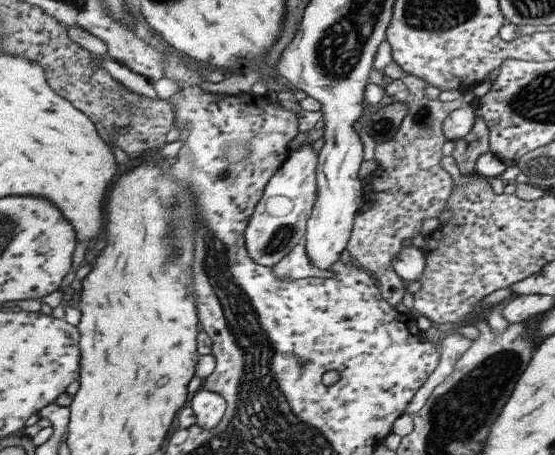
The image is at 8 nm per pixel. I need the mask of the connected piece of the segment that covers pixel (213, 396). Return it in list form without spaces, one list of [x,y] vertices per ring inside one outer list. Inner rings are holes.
[[[202,389],[193,396],[191,409],[196,414],[198,425],[209,430],[223,420],[228,410],[228,403],[223,395]]]

